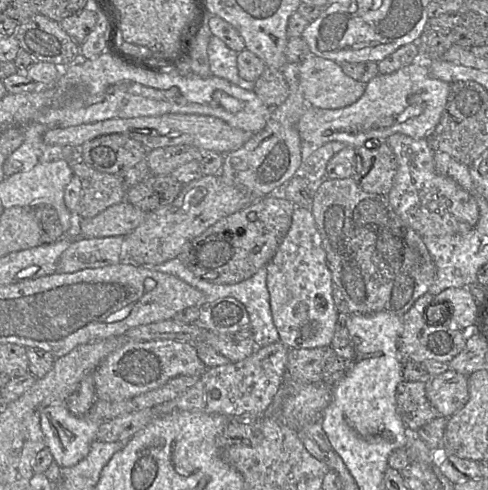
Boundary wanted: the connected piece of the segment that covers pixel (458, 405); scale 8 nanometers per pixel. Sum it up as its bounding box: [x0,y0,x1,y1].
[425,369,469,418]

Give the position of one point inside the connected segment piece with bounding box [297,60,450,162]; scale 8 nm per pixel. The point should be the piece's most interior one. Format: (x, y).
(410, 101)

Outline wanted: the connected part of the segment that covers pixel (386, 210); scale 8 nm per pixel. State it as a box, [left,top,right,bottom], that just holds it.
[310,178,436,317]

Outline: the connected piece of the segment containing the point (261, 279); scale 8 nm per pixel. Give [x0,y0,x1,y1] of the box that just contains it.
[140,258,280,348]

